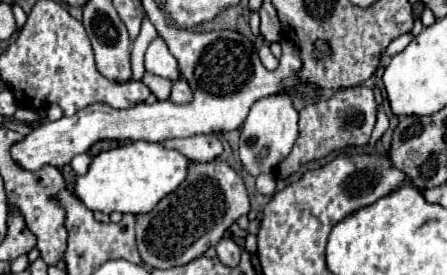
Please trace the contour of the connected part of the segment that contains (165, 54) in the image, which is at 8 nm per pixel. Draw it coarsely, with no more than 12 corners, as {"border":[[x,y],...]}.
{"border":[[155,37],[145,53],[145,69],[171,81],[179,75],[167,43]]}

